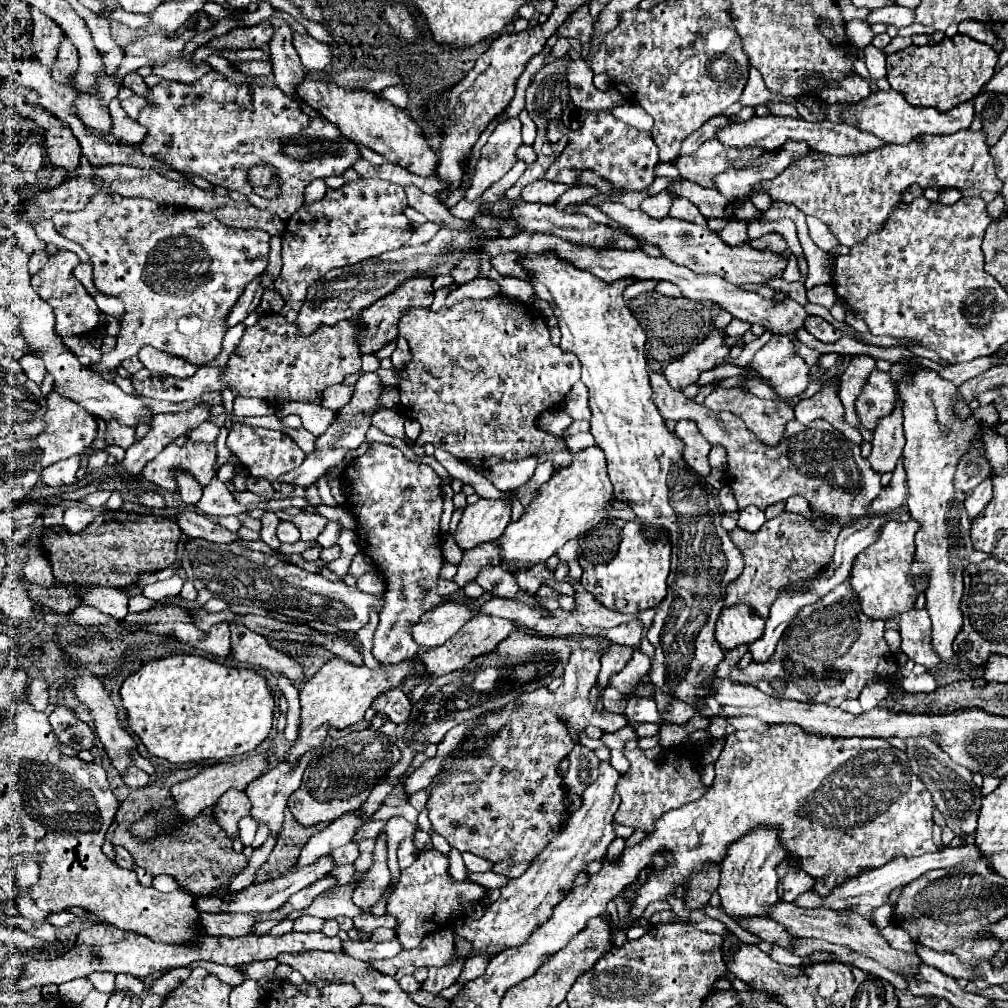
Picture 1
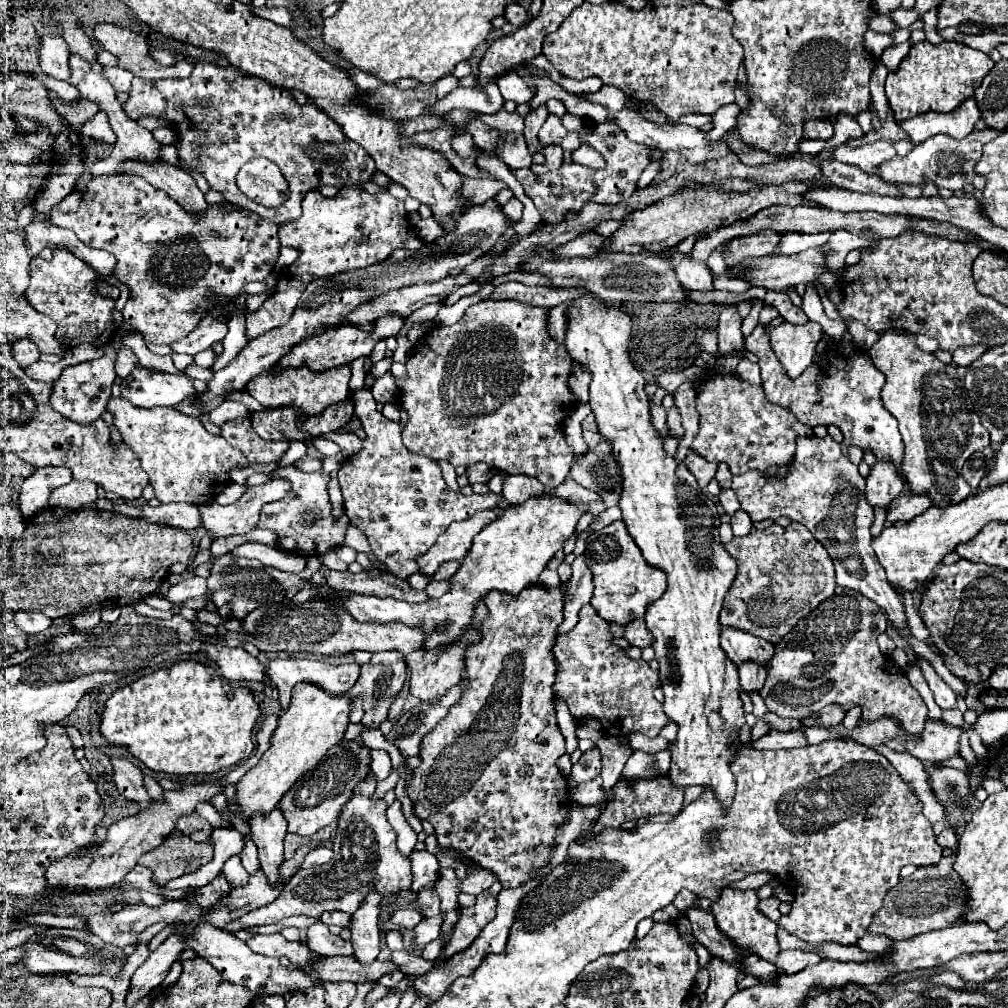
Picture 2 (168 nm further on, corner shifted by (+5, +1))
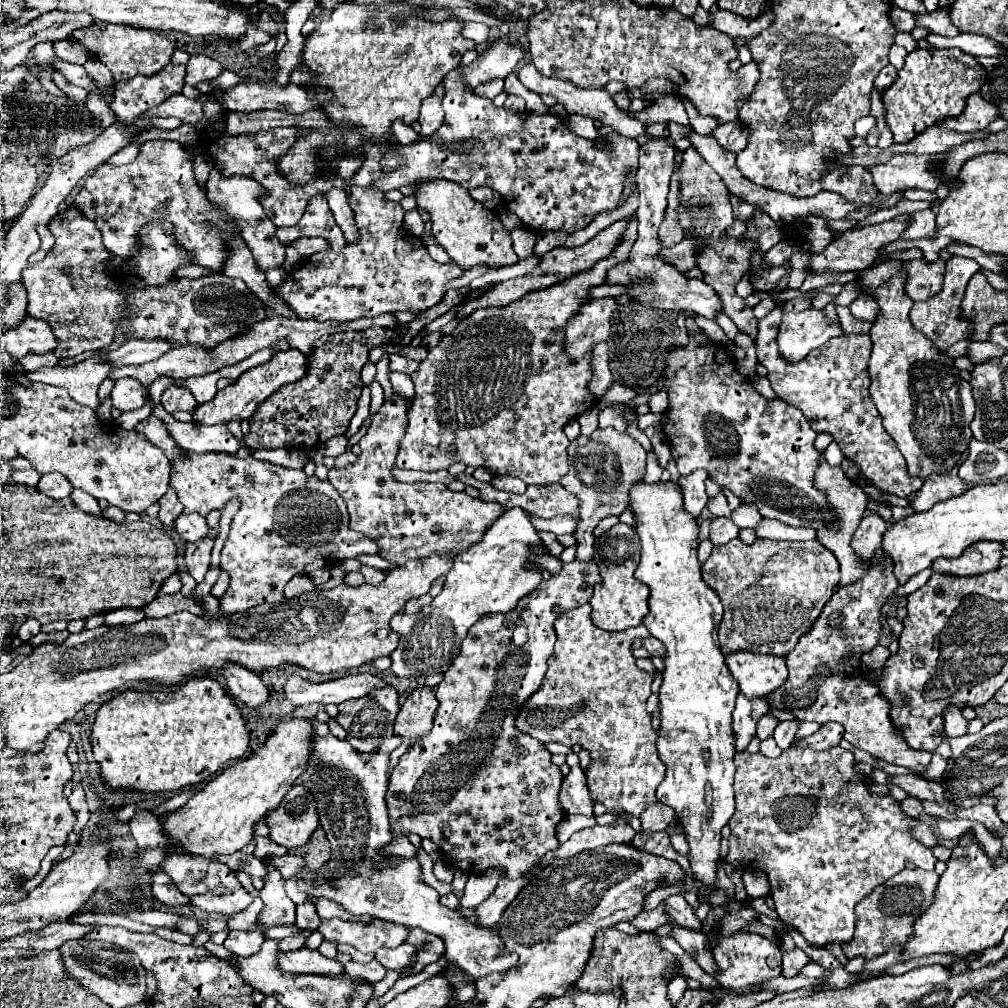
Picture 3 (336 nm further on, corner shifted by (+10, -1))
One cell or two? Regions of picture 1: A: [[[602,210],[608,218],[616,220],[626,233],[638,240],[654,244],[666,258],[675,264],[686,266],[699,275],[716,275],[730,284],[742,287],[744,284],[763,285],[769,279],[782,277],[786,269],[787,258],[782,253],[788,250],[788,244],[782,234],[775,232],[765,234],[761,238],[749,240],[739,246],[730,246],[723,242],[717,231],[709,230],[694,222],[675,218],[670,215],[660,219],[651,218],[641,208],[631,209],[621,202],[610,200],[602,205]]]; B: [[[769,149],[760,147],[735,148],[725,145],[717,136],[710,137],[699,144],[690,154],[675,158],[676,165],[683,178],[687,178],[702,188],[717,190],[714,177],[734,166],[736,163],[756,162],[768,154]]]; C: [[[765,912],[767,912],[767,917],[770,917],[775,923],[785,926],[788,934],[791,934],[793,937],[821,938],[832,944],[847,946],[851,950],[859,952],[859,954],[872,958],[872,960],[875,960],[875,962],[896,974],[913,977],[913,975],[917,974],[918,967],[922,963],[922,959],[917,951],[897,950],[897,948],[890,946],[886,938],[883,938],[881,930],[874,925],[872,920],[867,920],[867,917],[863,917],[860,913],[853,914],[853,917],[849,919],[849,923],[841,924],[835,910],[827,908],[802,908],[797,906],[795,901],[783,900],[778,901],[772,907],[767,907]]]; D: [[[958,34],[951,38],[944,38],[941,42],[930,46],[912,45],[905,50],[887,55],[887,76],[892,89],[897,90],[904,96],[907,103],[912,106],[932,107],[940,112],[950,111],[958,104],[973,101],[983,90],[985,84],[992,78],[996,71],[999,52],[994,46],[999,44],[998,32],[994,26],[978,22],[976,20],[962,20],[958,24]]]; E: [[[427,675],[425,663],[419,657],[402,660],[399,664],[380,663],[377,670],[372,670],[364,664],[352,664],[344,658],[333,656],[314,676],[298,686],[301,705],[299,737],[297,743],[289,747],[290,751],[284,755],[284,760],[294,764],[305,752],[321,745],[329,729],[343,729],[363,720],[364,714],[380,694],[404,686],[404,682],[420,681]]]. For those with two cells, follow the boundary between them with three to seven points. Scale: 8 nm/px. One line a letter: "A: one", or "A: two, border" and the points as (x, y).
A: two, border (747, 242), (758, 249), (769, 249), (780, 255)
B: one
C: one
D: two, border (958, 33), (964, 33), (984, 41), (992, 47)
E: one

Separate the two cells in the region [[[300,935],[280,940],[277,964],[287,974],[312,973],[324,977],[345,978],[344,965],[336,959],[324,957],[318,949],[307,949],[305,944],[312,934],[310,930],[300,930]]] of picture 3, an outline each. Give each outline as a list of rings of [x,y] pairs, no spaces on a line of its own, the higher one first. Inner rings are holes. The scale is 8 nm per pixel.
[[[300,930],[302,933],[300,935],[293,935],[290,937],[285,937],[280,940],[279,949],[283,951],[283,953],[287,953],[287,951],[298,951],[300,948],[304,948],[307,942],[307,939],[312,934],[310,930]]]
[[[304,947],[298,949],[298,951],[287,951],[287,953],[283,953],[283,951],[279,950],[277,964],[279,964],[282,971],[287,972],[287,974],[312,973],[314,975],[322,975],[324,977],[346,977],[344,974],[344,965],[336,959],[328,959],[328,957],[324,957],[318,949],[307,949]]]

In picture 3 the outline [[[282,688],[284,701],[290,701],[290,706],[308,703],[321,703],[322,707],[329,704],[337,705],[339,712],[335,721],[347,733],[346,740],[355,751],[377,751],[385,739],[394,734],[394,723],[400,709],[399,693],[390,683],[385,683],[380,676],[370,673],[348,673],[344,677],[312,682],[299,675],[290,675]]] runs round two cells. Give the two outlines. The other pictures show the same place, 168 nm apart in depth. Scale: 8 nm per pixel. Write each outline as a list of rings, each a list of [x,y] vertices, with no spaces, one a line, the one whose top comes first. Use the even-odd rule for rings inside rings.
[[[348,673],[344,677],[322,683],[290,675],[283,687],[282,696],[284,701],[290,701],[290,706],[316,702],[325,707],[373,695],[375,690],[385,687],[385,682],[380,676],[370,673]]]
[[[385,683],[385,687],[375,690],[373,695],[343,701],[337,706],[339,712],[335,721],[346,730],[346,740],[355,751],[377,751],[385,739],[393,736],[394,723],[401,707],[398,703],[399,693],[396,690],[390,683]]]

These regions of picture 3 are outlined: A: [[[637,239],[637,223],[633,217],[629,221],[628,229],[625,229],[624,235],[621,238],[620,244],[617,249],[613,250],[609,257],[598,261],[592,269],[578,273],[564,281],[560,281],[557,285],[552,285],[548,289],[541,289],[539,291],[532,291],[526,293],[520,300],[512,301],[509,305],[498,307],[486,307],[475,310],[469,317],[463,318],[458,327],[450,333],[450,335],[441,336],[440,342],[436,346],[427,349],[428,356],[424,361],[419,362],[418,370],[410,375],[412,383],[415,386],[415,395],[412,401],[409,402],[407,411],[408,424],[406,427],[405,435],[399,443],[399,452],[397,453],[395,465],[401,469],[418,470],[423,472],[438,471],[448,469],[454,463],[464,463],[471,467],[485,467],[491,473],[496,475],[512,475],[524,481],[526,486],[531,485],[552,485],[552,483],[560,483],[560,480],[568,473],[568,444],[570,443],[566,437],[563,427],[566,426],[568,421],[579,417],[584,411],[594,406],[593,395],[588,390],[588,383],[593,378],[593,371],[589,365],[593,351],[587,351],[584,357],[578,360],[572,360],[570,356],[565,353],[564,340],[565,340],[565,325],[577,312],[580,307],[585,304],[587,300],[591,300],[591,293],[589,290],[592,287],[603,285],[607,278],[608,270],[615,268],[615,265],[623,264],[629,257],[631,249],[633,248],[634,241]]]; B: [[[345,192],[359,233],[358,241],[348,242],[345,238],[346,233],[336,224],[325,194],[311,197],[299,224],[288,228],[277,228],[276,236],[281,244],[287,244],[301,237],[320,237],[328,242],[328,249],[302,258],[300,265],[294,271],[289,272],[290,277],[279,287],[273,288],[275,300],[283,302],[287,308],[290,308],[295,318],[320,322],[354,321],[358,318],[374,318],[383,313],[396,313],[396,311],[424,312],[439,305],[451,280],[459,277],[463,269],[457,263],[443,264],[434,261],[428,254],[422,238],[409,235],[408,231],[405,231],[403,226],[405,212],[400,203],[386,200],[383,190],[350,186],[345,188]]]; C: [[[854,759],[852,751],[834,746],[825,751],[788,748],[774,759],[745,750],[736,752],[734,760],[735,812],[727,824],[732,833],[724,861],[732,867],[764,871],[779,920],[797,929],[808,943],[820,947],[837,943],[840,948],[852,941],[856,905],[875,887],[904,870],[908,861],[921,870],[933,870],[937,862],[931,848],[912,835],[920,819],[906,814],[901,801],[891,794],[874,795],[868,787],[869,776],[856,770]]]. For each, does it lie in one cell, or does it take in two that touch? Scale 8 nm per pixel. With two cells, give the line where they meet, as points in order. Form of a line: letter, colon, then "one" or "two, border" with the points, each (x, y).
A: one
B: one
C: one

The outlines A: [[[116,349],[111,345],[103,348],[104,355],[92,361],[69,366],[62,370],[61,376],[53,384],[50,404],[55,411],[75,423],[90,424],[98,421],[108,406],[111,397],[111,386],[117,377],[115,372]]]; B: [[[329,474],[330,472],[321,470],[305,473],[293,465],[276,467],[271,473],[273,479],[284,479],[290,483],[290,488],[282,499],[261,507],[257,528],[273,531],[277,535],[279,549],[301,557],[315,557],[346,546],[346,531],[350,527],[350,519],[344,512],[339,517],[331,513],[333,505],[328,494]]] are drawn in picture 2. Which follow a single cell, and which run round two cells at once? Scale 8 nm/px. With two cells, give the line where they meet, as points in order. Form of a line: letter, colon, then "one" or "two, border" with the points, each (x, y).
A: one
B: one

